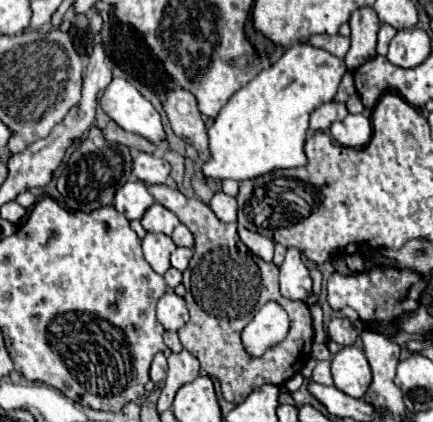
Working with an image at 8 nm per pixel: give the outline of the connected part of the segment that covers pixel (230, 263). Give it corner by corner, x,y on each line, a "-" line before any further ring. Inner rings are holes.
150,185
148,191
192,231
196,241
194,257
184,271
184,299
190,311
190,321
178,329
184,349
198,357
202,369
210,377
220,379
226,401
242,403
250,391
262,387
264,383
286,383
310,359
314,327
308,305
304,301
290,301
280,295
278,267
248,253
248,247
236,233
236,223
222,223
216,219
216,215
212,215
212,209
206,203
200,203
200,199
190,199
166,185
-
266,301
276,301
286,309
290,317
290,333
282,343
272,347
272,351
266,351
264,357
252,359
242,347
240,331

